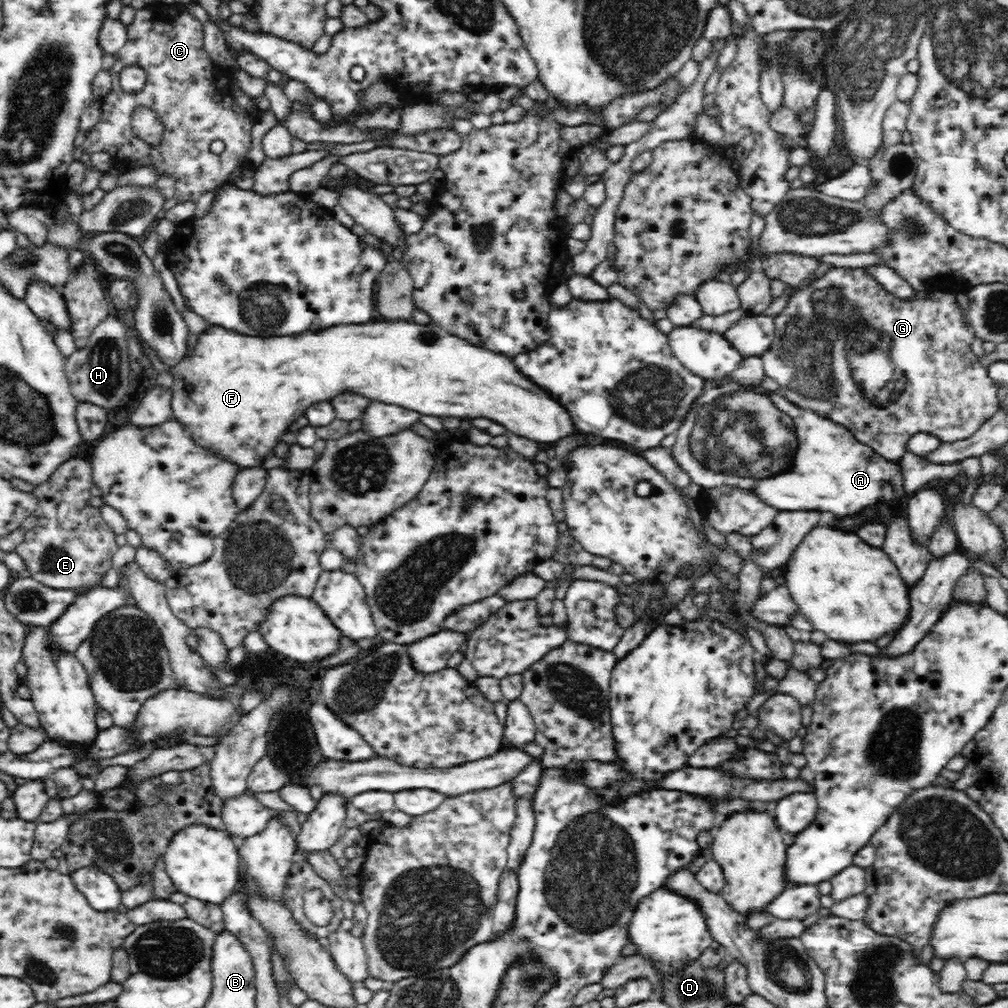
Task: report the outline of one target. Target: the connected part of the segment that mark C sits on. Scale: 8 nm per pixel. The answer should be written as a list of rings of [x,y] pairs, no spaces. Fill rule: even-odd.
[[[175,3],[163,7],[155,6],[136,9],[132,22],[126,25],[124,44],[118,50],[116,50],[116,52],[112,53],[114,64],[110,66],[109,70],[112,82],[110,90],[108,90],[108,94],[106,94],[104,98],[100,100],[103,114],[101,116],[101,120],[96,123],[94,130],[85,136],[85,140],[81,145],[82,154],[90,155],[95,151],[107,151],[112,158],[113,164],[131,163],[133,166],[144,166],[145,164],[152,164],[152,162],[157,164],[159,170],[162,173],[168,172],[176,177],[176,195],[178,195],[178,201],[180,202],[182,202],[182,200],[198,200],[203,192],[213,191],[214,187],[217,187],[220,183],[228,182],[228,174],[230,174],[230,172],[232,172],[236,166],[245,164],[245,162],[242,161],[242,158],[244,158],[244,154],[246,154],[246,152],[248,152],[250,149],[250,130],[256,122],[256,120],[254,120],[254,105],[252,105],[252,101],[250,101],[250,96],[242,96],[242,100],[246,100],[246,104],[244,104],[244,102],[242,102],[242,104],[236,104],[236,102],[224,102],[224,98],[226,98],[226,96],[224,96],[224,92],[220,92],[220,90],[224,90],[224,88],[218,88],[218,86],[216,86],[216,78],[214,78],[214,72],[212,72],[212,69],[214,69],[214,64],[202,48],[202,32],[202,23],[198,21],[198,18],[196,18],[192,12],[188,11],[187,6],[182,6]],[[128,66],[137,66],[145,72],[146,80],[141,86],[141,90],[138,90],[138,92],[125,92],[125,90],[119,86],[119,73],[122,72],[122,70],[126,70]],[[135,110],[149,110],[155,114],[155,117],[161,124],[161,139],[157,143],[148,143],[148,141],[146,141],[146,139],[140,135],[140,133],[134,132],[134,123],[132,123],[132,118],[134,118]],[[216,139],[222,140],[222,142],[225,144],[224,151],[220,152],[220,154],[215,154],[209,147],[210,143]]]

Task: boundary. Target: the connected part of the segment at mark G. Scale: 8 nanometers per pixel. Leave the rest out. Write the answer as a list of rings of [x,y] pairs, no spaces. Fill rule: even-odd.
[[[834,268],[811,285],[798,289],[789,296],[785,308],[773,316],[774,338],[761,354],[765,374],[780,384],[780,392],[788,400],[845,426],[858,442],[890,462],[905,453],[904,441],[915,432],[931,434],[941,444],[972,436],[1000,403],[996,395],[998,384],[986,376],[984,364],[974,353],[976,348],[973,343],[977,337],[970,320],[966,320],[958,292],[940,289],[900,297],[880,288],[858,268],[850,270],[844,292],[834,281],[840,280],[844,272],[842,268]],[[826,374],[838,374],[838,390],[830,390],[834,378],[828,378]]]

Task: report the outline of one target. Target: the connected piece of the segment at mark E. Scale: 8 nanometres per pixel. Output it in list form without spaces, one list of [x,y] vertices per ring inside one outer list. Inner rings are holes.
[[[72,455],[64,464],[74,464],[64,490],[56,492],[56,490],[52,490],[52,486],[48,482],[34,488],[38,499],[40,499],[40,510],[36,514],[38,524],[26,532],[24,542],[19,544],[14,551],[20,555],[22,562],[24,562],[24,571],[21,573],[23,576],[28,576],[50,588],[88,591],[92,587],[102,584],[104,576],[112,568],[112,556],[118,550],[119,545],[114,541],[116,534],[104,520],[100,507],[90,504],[90,500],[92,500],[90,488],[95,485],[92,461],[79,455]]]

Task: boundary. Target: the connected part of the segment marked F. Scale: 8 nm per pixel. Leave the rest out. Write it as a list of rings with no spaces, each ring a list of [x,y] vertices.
[[[382,319],[372,320],[364,324],[357,325],[356,323],[344,323],[339,326],[332,326],[328,329],[323,329],[317,332],[311,332],[291,335],[290,337],[273,337],[270,339],[260,339],[256,337],[243,336],[230,331],[224,331],[220,327],[213,327],[213,330],[206,335],[200,335],[199,348],[194,352],[192,358],[188,360],[182,359],[180,363],[176,365],[176,373],[171,391],[171,409],[173,410],[173,416],[178,421],[186,424],[188,429],[191,430],[192,435],[202,443],[204,446],[212,447],[216,451],[224,455],[228,455],[230,459],[240,463],[240,467],[246,465],[260,465],[260,460],[270,456],[270,450],[272,446],[275,446],[279,441],[280,434],[286,432],[285,428],[287,424],[290,424],[297,416],[303,414],[309,404],[318,401],[330,401],[335,394],[341,392],[356,392],[356,394],[362,394],[366,398],[372,398],[372,400],[382,402],[394,402],[394,404],[402,404],[402,406],[408,406],[408,408],[414,408],[414,410],[420,410],[422,414],[436,414],[436,416],[490,416],[490,418],[496,418],[498,422],[504,422],[512,432],[516,434],[522,434],[528,436],[536,441],[540,442],[542,447],[552,446],[556,440],[566,436],[566,434],[574,434],[574,430],[571,430],[571,424],[569,424],[569,418],[564,418],[564,409],[561,408],[557,402],[554,402],[549,396],[546,398],[542,390],[537,388],[536,385],[528,386],[528,380],[525,380],[521,374],[516,372],[513,368],[512,362],[508,362],[506,356],[497,353],[493,350],[488,350],[486,347],[475,346],[464,338],[447,333],[444,328],[441,328],[438,324],[418,324],[410,319]]]

